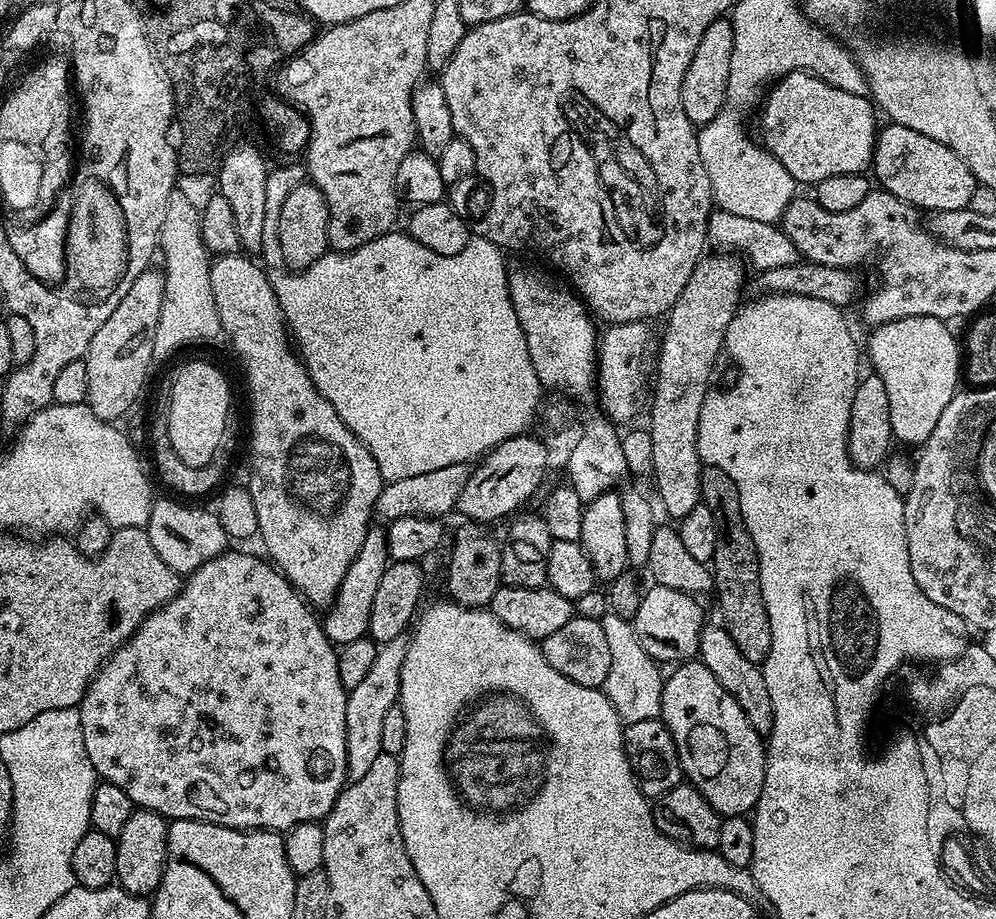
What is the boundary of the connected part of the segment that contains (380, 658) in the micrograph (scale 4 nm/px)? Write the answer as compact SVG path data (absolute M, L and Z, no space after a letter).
M407 635L394 638L390 642L379 645L374 658L374 666L370 666L366 678L358 682L348 693L346 702L346 754L348 755L348 780L362 778L366 770L370 770L374 758L382 755L382 725L390 706L400 699L400 679L402 668L406 662L409 637Z

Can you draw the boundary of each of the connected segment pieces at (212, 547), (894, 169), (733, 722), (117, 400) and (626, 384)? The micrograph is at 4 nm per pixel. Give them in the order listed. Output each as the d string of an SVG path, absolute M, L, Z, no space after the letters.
M176 498L171 499L153 499L146 531L150 538L150 546L158 550L158 558L162 558L166 566L181 574L190 574L194 569L201 568L208 560L221 556L229 547L230 541L226 530L222 530L222 522L218 522L215 511L187 508L184 505L187 503Z
M891 122L885 125L885 128L883 125L879 129L870 165L871 171L876 171L875 183L883 191L894 194L894 198L917 210L929 208L932 214L968 207L970 194L974 194L978 185L970 166L966 166L966 162L958 158L950 146L942 146L942 142L926 138L926 134L910 130L910 126Z
M699 658L677 663L669 672L668 680L663 681L659 719L670 730L683 779L693 784L721 817L751 813L764 785L765 741L742 714L742 706L730 698Z
M163 271L143 272L134 278L134 286L130 286L126 298L118 302L118 310L98 326L98 334L94 334L84 361L90 373L86 403L99 420L116 422L135 406L148 380L148 371L154 365L154 330L158 330L158 314L162 314L163 301Z
M645 321L609 325L598 340L598 380L612 386L604 404L607 417L616 424L628 421L638 408L638 400L644 386L645 356L652 344L652 332Z

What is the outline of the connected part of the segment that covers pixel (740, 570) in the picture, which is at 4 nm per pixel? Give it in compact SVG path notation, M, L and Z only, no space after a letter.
M707 466L700 469L700 483L704 486L712 484L710 507L716 519L716 525L720 528L710 567L715 595L720 595L720 616L724 619L721 620L723 627L728 629L730 638L734 638L738 650L742 650L744 657L750 658L750 662L763 665L765 658L770 654L772 635L762 598L758 554L750 538L750 530L746 530L744 525L736 483L722 470Z

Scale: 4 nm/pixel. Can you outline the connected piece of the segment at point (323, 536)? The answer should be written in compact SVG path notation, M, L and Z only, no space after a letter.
M244 254L218 256L211 261L206 272L210 278L214 302L218 306L218 318L222 322L227 339L232 339L233 350L244 359L244 372L248 375L248 396L252 399L252 473L249 474L248 480L246 479L246 487L254 498L254 510L258 513L258 540L259 543L264 543L264 548L268 551L267 559L290 581L293 588L313 609L324 610L331 605L338 586L342 586L342 578L346 578L346 570L350 570L350 566L356 561L358 550L362 550L362 542L374 520L376 500L380 496L382 487L382 477L378 470L378 462L374 462L368 447L344 425L342 418L338 418L338 410L334 410L334 406L330 406L327 398L314 386L308 368L300 359L297 349L290 339L280 303L274 294L272 283L268 280L267 271L257 261L256 265L252 260L255 259Z

